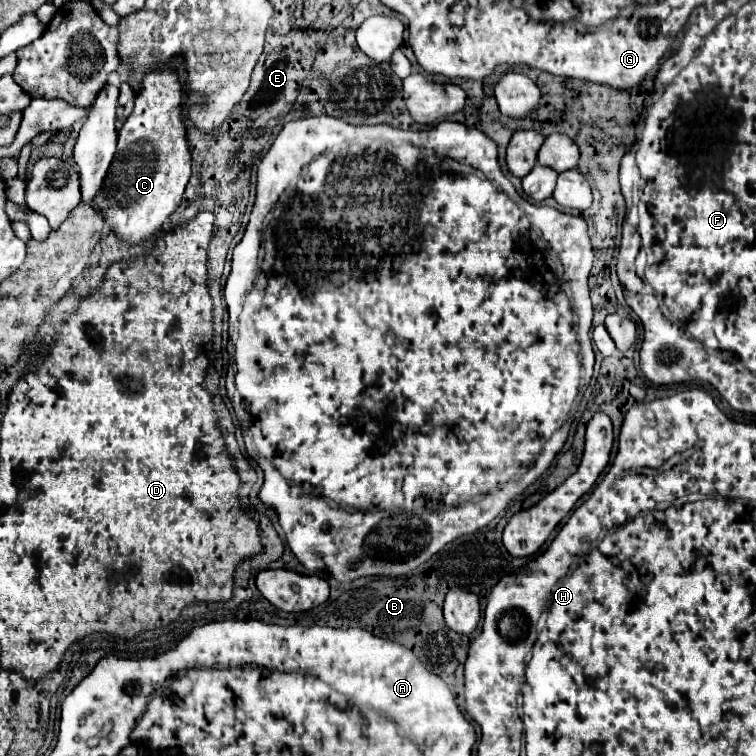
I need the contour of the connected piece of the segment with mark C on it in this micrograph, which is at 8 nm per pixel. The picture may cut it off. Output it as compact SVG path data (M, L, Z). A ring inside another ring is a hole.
M156 68L142 80L134 110L118 134L118 152L104 192L96 198L96 208L108 216L108 226L130 246L142 244L162 228L166 218L180 206L190 178L190 146L182 114L182 84L176 70Z

